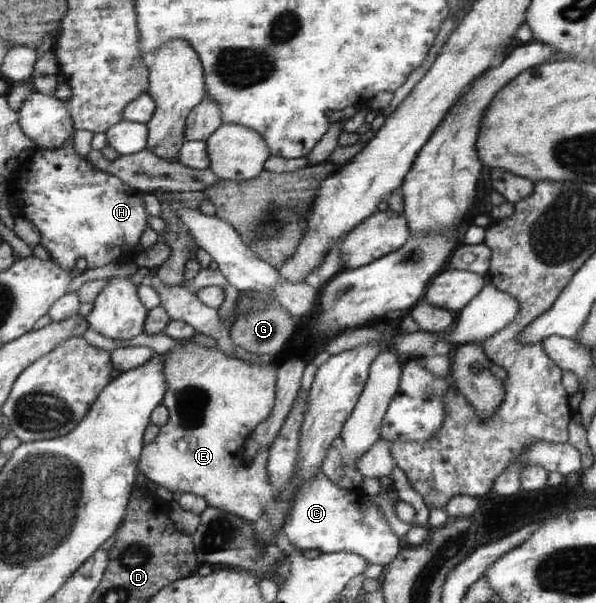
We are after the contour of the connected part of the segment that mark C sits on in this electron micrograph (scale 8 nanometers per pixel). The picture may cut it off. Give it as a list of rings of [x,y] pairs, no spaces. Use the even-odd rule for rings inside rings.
[[[320,469],[297,486],[285,516],[282,532],[298,552],[307,549],[318,550],[321,554],[348,552],[358,554],[368,564],[384,567],[400,551],[400,538],[390,530],[379,506],[360,491],[348,490],[332,483]]]

